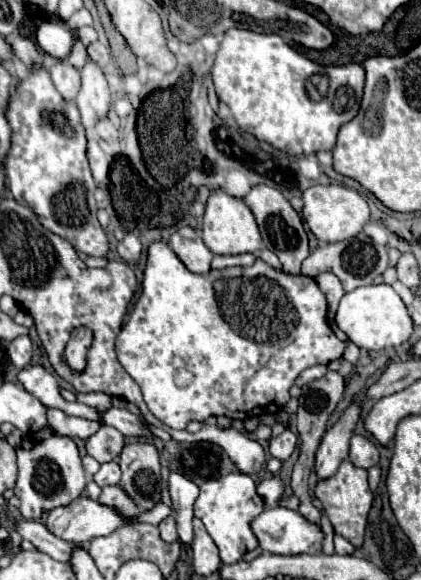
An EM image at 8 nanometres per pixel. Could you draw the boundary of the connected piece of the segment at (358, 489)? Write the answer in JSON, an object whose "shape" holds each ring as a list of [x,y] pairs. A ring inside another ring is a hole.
{"shape":[[[345,459],[333,477],[317,481],[315,495],[319,497],[319,501],[325,509],[325,515],[333,523],[335,533],[343,535],[349,543],[359,547],[363,543],[363,535],[365,535],[367,513],[369,513],[371,503],[373,503],[373,493],[371,493],[369,483],[367,483],[367,469],[355,467],[349,459]]]}

